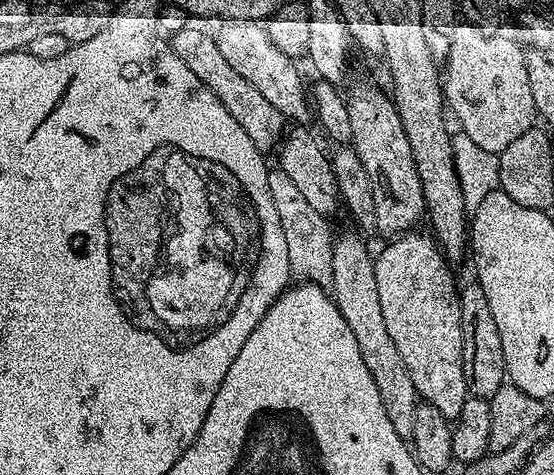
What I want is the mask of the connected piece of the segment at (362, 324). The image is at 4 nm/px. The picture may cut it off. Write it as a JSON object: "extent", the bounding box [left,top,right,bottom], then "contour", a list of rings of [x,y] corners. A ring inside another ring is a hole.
{"extent":[329,234,421,439],"contour":[[[343,234],[335,238],[333,244],[333,276],[329,293],[335,299],[337,308],[341,316],[345,316],[345,324],[349,324],[354,338],[357,340],[357,348],[361,348],[361,357],[365,359],[365,368],[369,368],[369,376],[373,376],[373,384],[377,384],[377,392],[381,392],[381,404],[385,404],[385,413],[393,424],[393,432],[403,439],[410,439],[413,432],[413,419],[417,416],[417,408],[421,404],[419,394],[413,388],[413,379],[409,377],[409,368],[405,368],[405,360],[401,360],[401,355],[397,353],[397,348],[393,344],[393,339],[389,337],[389,332],[385,328],[385,320],[381,313],[381,299],[377,293],[377,272],[375,271],[375,260],[373,250],[363,243],[364,235]]]}

